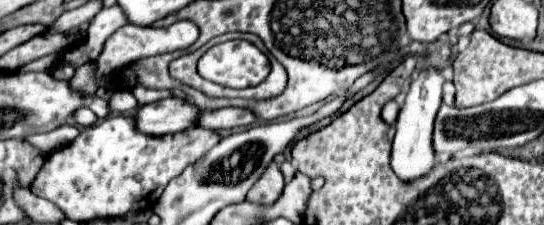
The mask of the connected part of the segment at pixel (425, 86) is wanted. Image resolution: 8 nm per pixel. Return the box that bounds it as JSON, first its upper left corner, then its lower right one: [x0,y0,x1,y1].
[391,66,445,182]

